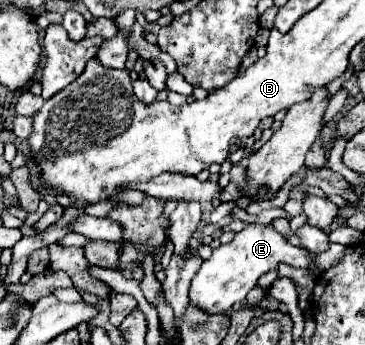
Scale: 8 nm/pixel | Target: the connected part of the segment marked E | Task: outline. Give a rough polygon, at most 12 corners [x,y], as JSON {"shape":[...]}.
{"shape":[[248,224],[218,246],[190,286],[210,314],[246,298],[284,262],[328,270],[346,246],[314,256],[272,224]]}

